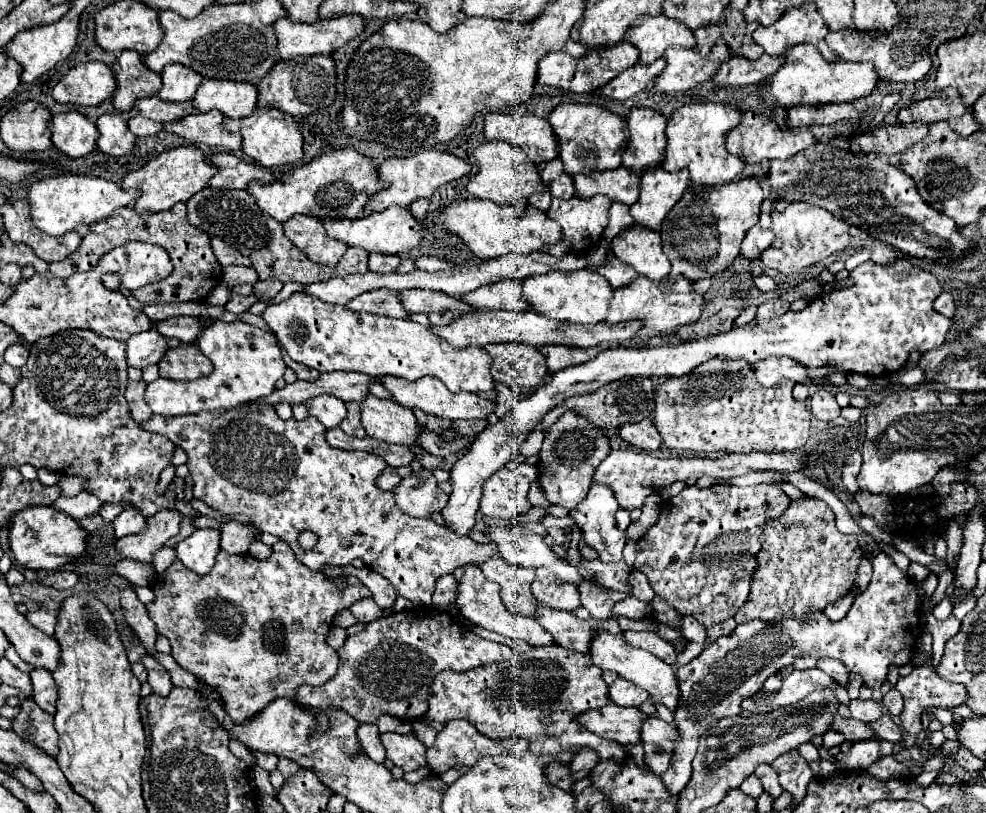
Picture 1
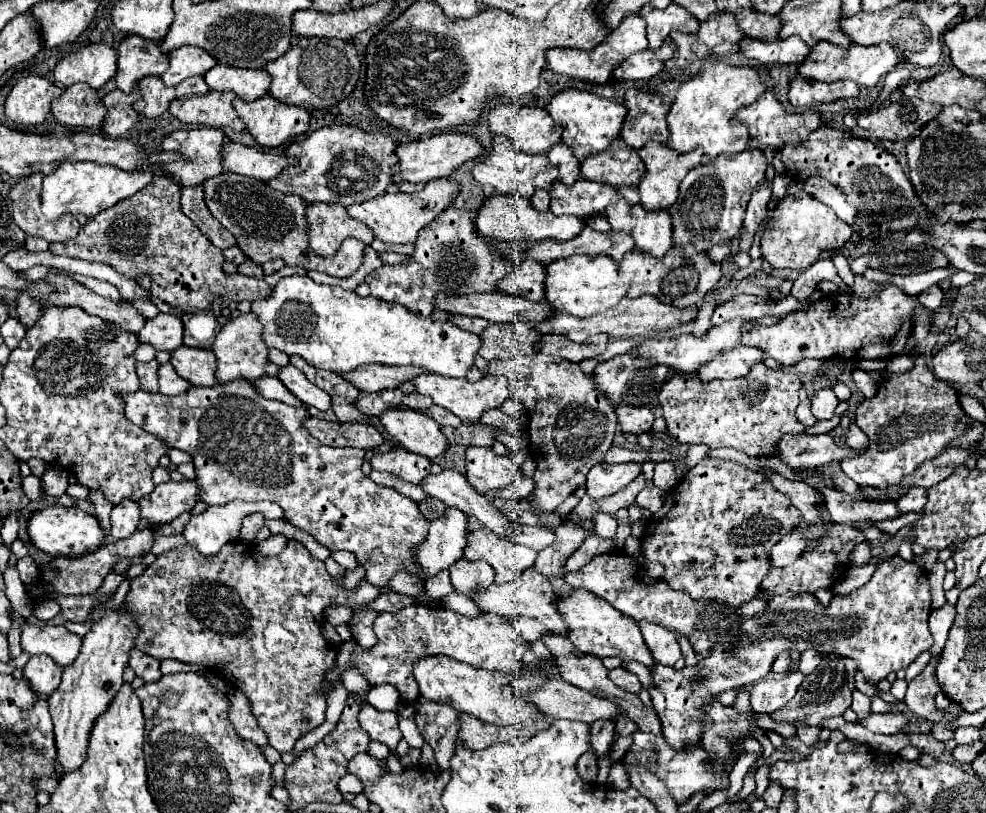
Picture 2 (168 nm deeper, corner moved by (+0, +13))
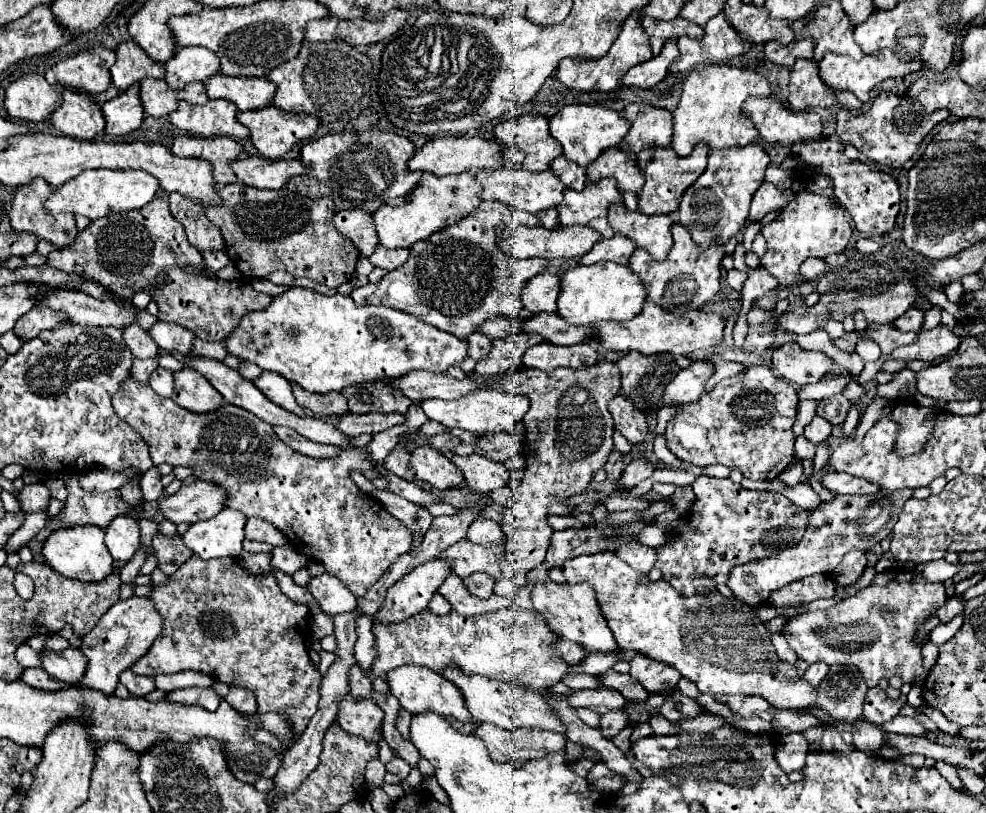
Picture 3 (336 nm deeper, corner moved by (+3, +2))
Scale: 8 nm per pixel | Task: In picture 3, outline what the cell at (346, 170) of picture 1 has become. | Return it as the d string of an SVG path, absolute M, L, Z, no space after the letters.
M364 131L362 137L358 133L324 135L300 149L300 159L308 165L308 173L292 177L286 187L310 199L332 197L338 209L364 209L374 213L388 199L406 195L418 185L422 173L410 173L406 167L412 153L414 145L392 131Z

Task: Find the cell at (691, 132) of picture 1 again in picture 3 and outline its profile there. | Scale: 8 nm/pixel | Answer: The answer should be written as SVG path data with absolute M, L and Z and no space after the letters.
M698 65L682 87L682 97L674 109L674 135L672 151L686 157L698 143L704 143L708 149L730 149L744 147L758 139L756 127L752 121L742 117L742 103L748 97L768 97L768 81L748 69L736 69L728 65Z

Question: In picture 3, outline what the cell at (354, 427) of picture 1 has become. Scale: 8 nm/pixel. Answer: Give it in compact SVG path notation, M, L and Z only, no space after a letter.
M294 385L294 395L300 405L304 405L312 413L318 413L324 417L332 417L332 415L342 417L348 411L348 401L338 391L332 391L328 395L320 395L320 393L308 393L306 389L300 389L298 385Z

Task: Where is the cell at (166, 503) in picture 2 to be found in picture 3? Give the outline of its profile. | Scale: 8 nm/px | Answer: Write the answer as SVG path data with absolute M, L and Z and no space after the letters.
M196 481L182 485L178 493L158 503L158 513L172 523L196 523L210 519L224 509L224 491L212 483Z

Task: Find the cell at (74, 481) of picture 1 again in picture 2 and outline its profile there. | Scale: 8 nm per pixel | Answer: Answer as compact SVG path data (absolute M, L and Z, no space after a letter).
M47 466L45 474L41 476L41 486L45 496L59 498L67 488L67 470L63 470L61 466Z

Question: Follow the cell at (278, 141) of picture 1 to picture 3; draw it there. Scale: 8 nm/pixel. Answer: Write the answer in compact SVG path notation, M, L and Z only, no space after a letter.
M268 105L264 109L256 109L256 111L238 111L236 119L250 129L250 141L252 145L268 159L280 159L284 157L298 141L310 139L316 133L318 127L318 119L314 115L306 115L306 113L288 113L282 111L274 105Z

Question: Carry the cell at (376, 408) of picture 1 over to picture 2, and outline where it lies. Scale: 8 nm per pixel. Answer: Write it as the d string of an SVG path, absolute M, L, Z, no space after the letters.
M385 410L381 414L381 422L387 434L399 442L399 446L429 460L441 458L449 446L447 438L439 430L439 424L423 412Z

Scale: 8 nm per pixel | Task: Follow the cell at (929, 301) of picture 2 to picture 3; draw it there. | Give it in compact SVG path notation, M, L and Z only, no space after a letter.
M910 307L904 315L900 315L894 321L894 327L902 329L902 331L920 331L924 323L924 311L918 307Z

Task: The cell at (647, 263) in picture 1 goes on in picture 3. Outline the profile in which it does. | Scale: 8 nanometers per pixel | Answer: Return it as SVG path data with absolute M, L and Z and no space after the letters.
M612 205L608 223L614 233L632 239L638 249L648 251L656 261L664 261L672 249L672 219L668 215L644 215L628 211L624 205Z

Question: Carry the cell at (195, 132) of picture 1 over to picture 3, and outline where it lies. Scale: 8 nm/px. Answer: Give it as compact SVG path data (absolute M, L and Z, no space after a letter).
M226 99L208 101L204 107L194 107L180 101L178 109L168 119L174 127L198 137L226 135L232 139L246 139L248 129L236 121L236 111L236 105Z

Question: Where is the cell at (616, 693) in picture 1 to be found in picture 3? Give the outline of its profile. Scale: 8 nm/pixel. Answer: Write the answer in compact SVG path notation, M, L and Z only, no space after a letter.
M598 687L598 689L586 689L586 691L576 691L574 695L568 697L568 703L572 707L586 707L586 709L592 709L596 713L608 713L608 711L614 711L614 709L624 709L626 707L626 699L616 693L614 689L604 689L604 687Z

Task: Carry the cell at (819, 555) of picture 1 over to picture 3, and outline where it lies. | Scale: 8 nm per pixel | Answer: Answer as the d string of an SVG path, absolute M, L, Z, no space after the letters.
M814 575L806 577L798 583L790 583L790 587L778 589L776 593L770 593L772 605L788 605L796 601L816 601L816 599L828 599L834 595L836 583L830 575Z

